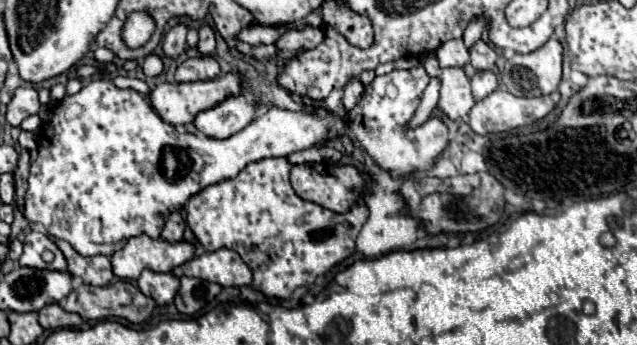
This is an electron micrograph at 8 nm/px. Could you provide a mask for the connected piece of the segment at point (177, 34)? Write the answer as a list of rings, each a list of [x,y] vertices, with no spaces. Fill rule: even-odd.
[[[178,22],[166,36],[162,42],[164,54],[170,58],[178,58],[184,50],[186,50],[186,34],[188,34],[188,26]]]

